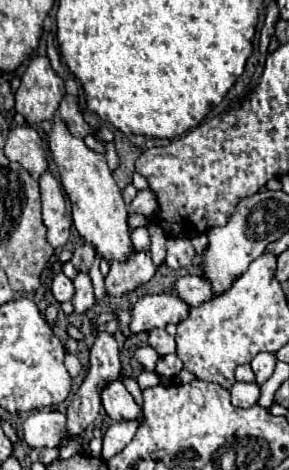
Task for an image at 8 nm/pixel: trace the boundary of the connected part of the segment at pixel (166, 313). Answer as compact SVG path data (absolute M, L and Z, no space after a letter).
M153 294L137 300L131 312L131 336L151 328L165 328L169 322L177 324L189 316L189 306L175 294Z

